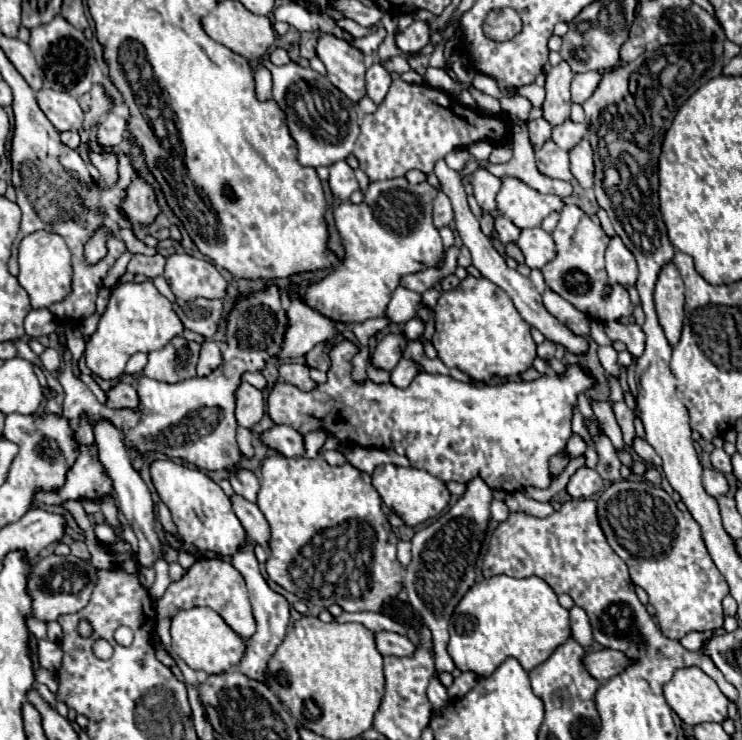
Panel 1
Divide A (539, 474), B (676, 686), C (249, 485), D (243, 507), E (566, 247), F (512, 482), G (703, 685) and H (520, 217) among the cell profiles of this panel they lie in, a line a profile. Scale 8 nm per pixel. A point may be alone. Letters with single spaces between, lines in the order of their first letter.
A F
B G
C
D
E
H

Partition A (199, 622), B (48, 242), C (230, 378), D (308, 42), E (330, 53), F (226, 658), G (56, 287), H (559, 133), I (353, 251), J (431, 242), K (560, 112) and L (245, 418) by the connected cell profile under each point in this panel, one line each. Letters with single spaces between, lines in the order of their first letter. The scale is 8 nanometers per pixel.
A F
B G
C
D
E
H
I J
K
L

